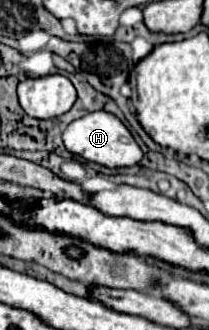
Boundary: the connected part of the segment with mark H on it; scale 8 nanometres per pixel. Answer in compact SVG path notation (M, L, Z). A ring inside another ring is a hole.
M105 110L89 112L89 114L81 116L79 120L73 120L63 132L63 142L71 154L81 156L87 162L97 162L97 164L103 164L109 168L135 166L143 158L143 152L141 152L139 144L135 142L135 138L131 136L131 132L127 130L127 126L117 116L113 116Z

